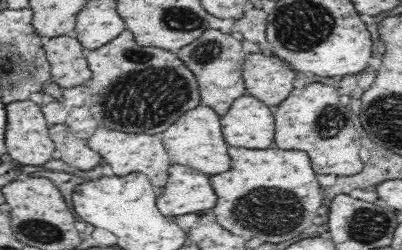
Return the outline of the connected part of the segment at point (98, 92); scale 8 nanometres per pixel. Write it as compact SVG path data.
M123 31L107 45L85 50L85 54L91 79L83 85L89 92L90 110L98 127L132 134L161 134L183 113L200 104L195 74L177 53L159 47L139 47L129 31Z

